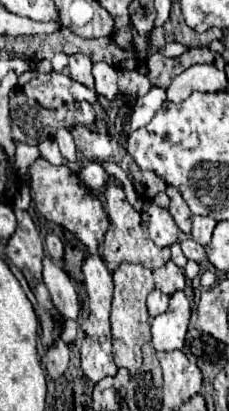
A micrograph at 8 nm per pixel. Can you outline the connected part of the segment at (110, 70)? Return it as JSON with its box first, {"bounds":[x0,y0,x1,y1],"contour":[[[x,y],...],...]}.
{"bounds":[92,63,118,99],"contour":[[[94,63],[92,75],[96,79],[96,93],[104,95],[106,99],[116,99],[118,95],[118,71],[108,63]]]}

